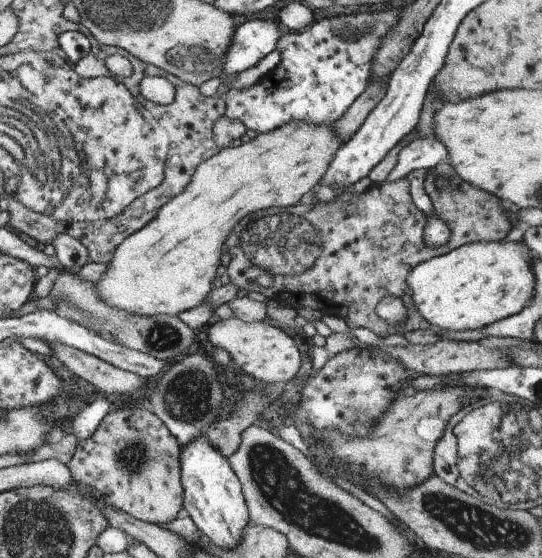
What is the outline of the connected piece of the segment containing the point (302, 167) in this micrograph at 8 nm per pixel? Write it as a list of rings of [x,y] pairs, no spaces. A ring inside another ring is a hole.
[[[288,122],[272,132],[258,133],[254,139],[240,146],[228,146],[219,149],[208,160],[201,162],[194,171],[191,184],[182,194],[178,194],[160,208],[154,220],[142,230],[132,233],[118,245],[114,258],[109,262],[108,270],[94,283],[96,294],[108,306],[126,310],[138,316],[156,316],[168,314],[176,316],[198,306],[206,300],[212,290],[222,246],[225,246],[228,234],[240,220],[252,216],[266,208],[293,207],[300,198],[319,184],[328,170],[336,150],[344,144],[334,132],[336,122],[332,124],[308,124],[308,122]]]

